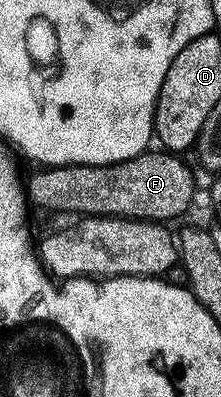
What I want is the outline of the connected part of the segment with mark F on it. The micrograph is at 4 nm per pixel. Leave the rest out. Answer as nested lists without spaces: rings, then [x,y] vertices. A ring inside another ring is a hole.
[[[147,152],[118,166],[42,168],[25,183],[29,201],[42,210],[67,210],[87,218],[129,218],[171,224],[190,210],[196,196],[195,171],[169,152]]]

